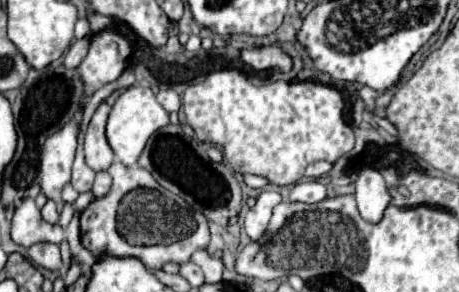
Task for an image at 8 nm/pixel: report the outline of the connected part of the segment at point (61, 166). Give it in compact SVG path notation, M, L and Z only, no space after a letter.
M81 112L71 120L71 124L51 134L41 150L41 168L39 168L41 190L47 198L53 198L59 208L63 208L61 188L71 180L79 122L81 122Z

